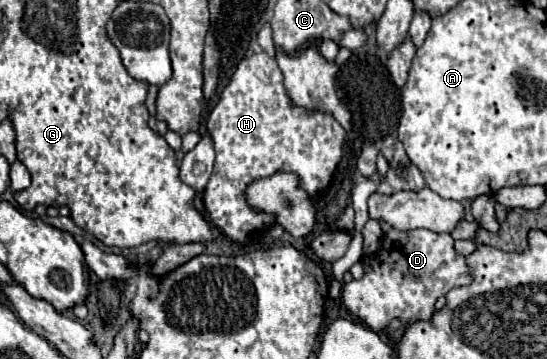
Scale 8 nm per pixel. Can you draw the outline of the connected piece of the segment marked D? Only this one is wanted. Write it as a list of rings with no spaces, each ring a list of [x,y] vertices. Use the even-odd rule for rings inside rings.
[[[382,223],[384,241],[382,251],[376,257],[362,259],[366,275],[356,283],[346,283],[342,289],[342,301],[350,313],[360,317],[370,329],[384,329],[394,317],[408,325],[414,319],[430,319],[434,315],[434,303],[440,295],[446,295],[452,287],[470,283],[472,275],[466,267],[466,259],[452,247],[450,233],[434,231],[396,231]]]

